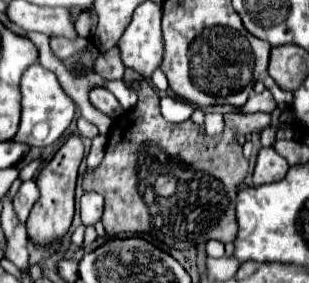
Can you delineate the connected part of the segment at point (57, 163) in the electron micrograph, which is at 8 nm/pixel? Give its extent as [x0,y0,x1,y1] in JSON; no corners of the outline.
[26,136,84,248]

